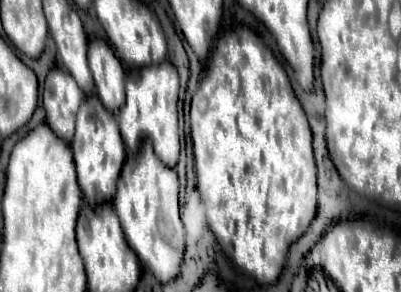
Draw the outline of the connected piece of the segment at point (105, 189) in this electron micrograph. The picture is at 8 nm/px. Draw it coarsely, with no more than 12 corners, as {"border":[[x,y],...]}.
{"border":[[97,95],[71,141],[85,201],[111,201],[125,143]]}

